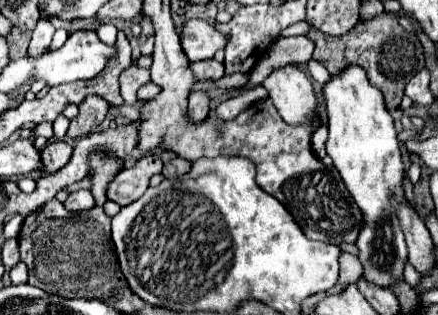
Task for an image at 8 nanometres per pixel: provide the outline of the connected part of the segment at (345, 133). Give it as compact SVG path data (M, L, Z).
M348 65L340 73L330 75L330 81L324 83L322 93L330 129L326 151L332 157L334 167L340 171L350 195L364 213L364 229L360 231L360 237L356 241L360 249L358 259L364 267L362 277L374 285L388 287L396 281L396 277L402 277L402 269L408 257L406 241L390 203L392 193L396 195L396 199L404 199L404 167L394 119L386 109L382 91L368 83L366 71L358 65Z

